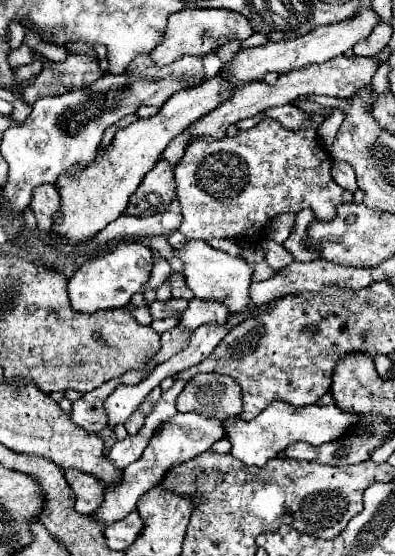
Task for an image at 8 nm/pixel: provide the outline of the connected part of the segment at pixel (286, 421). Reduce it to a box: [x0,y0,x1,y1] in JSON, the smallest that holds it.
[225,401,357,467]

